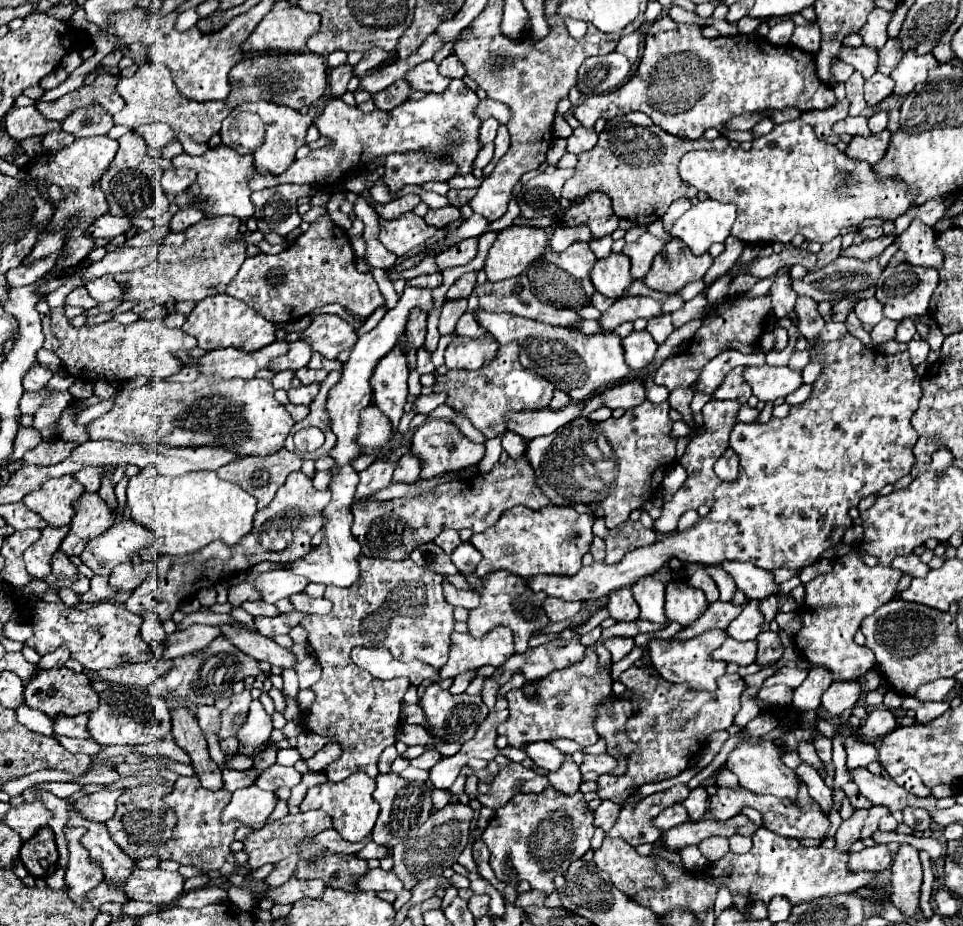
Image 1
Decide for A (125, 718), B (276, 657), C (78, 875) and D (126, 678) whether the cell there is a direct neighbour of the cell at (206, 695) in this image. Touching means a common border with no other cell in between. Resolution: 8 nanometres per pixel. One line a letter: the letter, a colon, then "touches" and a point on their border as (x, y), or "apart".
A: touches (159, 695)
B: touches (239, 648)
C: apart
D: touches (162, 674)

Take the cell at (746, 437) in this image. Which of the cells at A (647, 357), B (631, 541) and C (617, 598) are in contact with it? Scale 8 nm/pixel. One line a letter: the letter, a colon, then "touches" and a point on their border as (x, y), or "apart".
A: apart
B: touches (630, 550)
C: touches (618, 588)

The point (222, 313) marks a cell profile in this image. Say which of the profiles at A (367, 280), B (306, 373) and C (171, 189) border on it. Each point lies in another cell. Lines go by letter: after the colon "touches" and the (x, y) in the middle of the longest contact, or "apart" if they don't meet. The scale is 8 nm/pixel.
A: touches (250, 307)
B: apart
C: apart

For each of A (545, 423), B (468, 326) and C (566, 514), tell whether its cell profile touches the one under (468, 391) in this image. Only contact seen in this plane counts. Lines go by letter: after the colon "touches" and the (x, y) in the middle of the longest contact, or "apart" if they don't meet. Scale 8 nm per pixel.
A: touches (519, 410)
B: apart
C: apart

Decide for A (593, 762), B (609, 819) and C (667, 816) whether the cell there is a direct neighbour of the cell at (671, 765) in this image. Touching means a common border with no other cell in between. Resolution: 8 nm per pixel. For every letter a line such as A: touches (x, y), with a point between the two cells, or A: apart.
A: touches (607, 773)
B: touches (611, 800)
C: apart

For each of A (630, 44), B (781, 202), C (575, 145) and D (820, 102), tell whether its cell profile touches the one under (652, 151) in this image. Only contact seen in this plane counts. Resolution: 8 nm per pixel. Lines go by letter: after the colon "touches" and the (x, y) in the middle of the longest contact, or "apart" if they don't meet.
A: apart
B: touches (692, 150)
C: touches (590, 148)
D: touches (656, 125)

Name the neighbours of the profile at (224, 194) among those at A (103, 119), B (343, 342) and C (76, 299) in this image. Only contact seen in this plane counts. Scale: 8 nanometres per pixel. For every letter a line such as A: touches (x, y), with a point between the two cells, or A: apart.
A: apart
B: apart
C: apart

